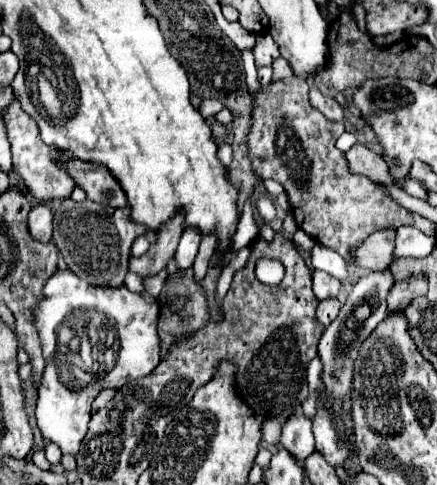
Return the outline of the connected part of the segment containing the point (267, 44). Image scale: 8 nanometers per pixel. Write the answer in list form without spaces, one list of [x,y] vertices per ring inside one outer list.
[[[258,34],[256,46],[254,46],[254,56],[256,56],[256,66],[270,66],[274,58],[280,56],[276,42],[272,40],[270,34]]]

